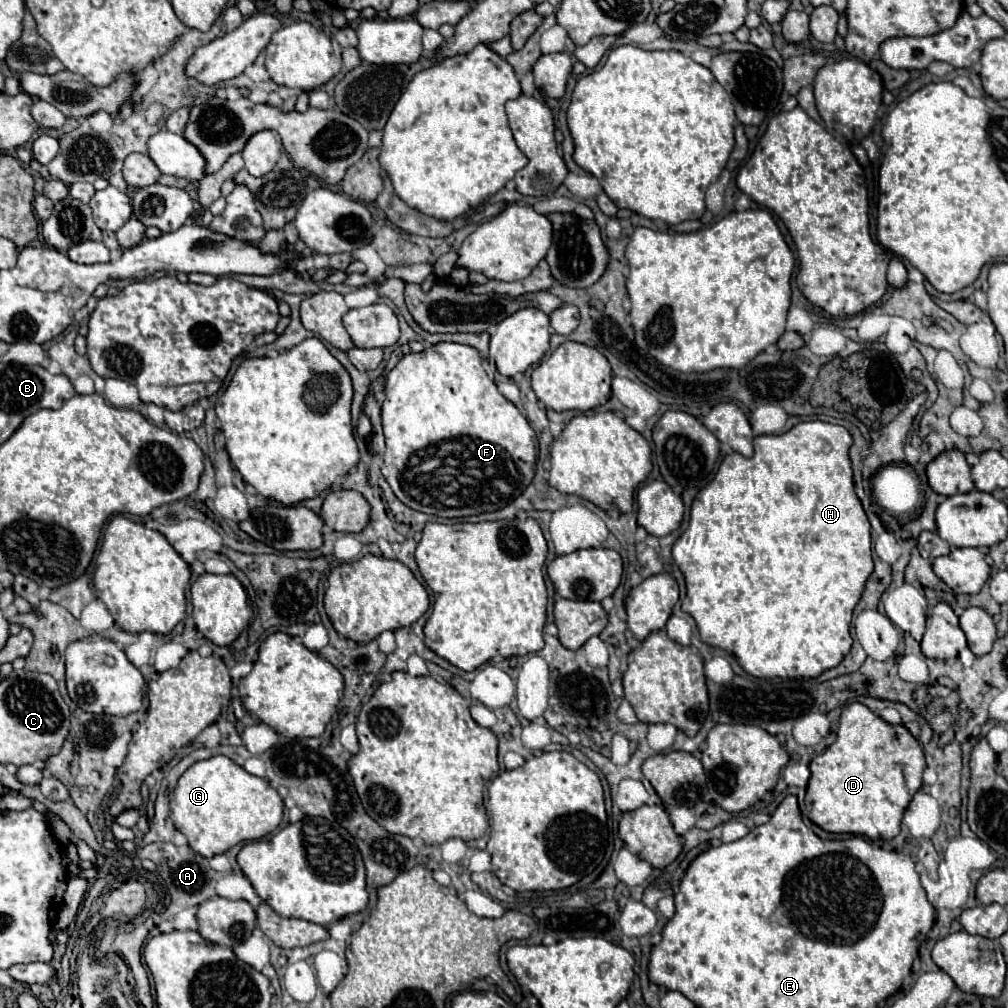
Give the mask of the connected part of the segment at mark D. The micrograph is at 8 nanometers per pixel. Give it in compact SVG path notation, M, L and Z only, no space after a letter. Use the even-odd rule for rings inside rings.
M849 703L843 707L837 739L825 753L811 761L811 779L807 785L807 817L829 833L851 833L869 839L893 839L899 835L899 825L905 807L923 785L921 775L925 769L925 757L919 741L909 733L905 725L889 725L879 715L869 711L863 703Z

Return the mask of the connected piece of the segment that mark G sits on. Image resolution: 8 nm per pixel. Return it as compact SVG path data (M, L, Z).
M215 755L193 763L179 779L171 803L171 819L187 837L193 851L207 859L225 853L243 841L257 841L279 827L283 801L267 779L249 775L241 765L225 755Z

